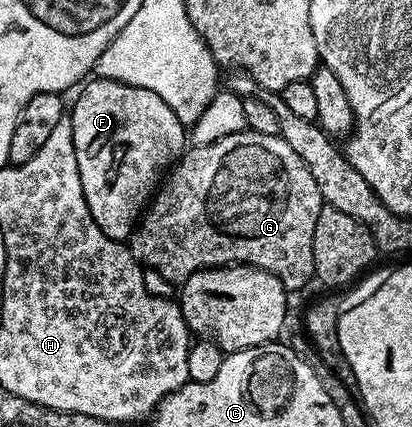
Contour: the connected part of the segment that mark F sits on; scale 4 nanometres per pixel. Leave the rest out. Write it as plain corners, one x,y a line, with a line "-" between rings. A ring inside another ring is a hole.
94,76
78,92
78,99
69,107
68,117
72,124
72,144
76,148
76,164
80,168
84,200
100,232
112,240
125,243
159,189
164,175
187,149
188,130
176,112
172,112
172,108
168,108
168,104
164,104
156,92
148,92
148,88
136,88
111,78

